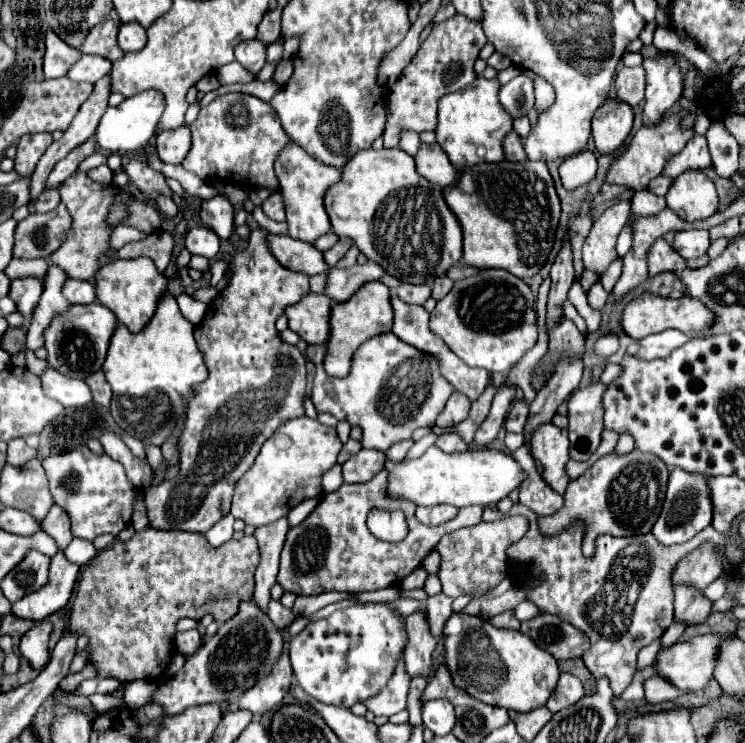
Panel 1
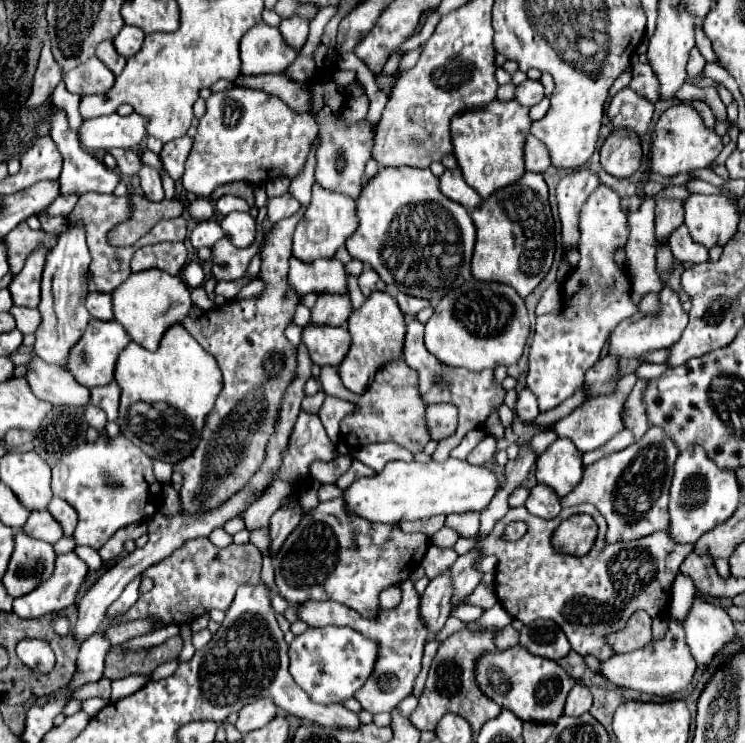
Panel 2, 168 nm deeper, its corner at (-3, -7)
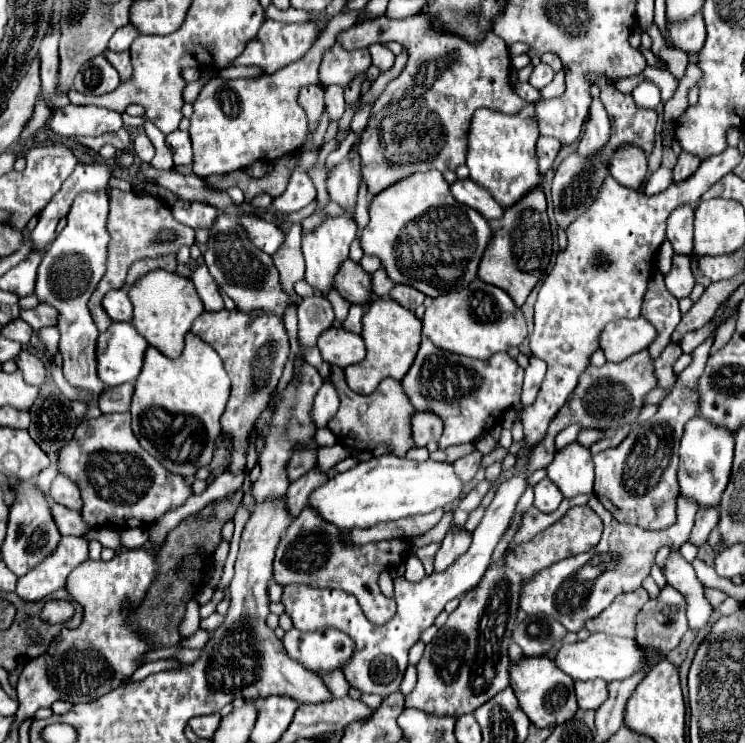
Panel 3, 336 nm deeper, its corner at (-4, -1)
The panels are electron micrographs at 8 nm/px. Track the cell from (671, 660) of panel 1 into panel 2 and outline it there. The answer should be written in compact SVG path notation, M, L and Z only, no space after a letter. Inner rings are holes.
M671 619L669 623L669 631L665 635L663 641L653 641L649 643L649 647L637 649L637 651L629 651L629 653L619 653L613 659L601 663L601 675L619 685L619 687L627 687L627 689L637 689L649 695L659 695L659 697L671 697L677 693L687 691L687 687L693 683L693 675L697 671L697 661L693 659L687 643L685 643L685 635L683 635L683 627Z

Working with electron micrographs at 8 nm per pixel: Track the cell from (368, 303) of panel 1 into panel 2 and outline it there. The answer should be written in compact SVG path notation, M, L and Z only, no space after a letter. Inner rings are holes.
M373 291L365 299L365 303L351 313L347 327L351 333L351 349L349 349L349 355L337 367L337 371L343 385L349 391L363 393L373 381L373 375L377 373L377 369L401 355L403 337L405 337L405 315L397 307L397 301L393 299L393 295L383 291Z

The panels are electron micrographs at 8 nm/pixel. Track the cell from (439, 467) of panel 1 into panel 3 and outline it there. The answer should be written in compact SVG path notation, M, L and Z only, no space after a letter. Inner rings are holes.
M380 455L358 463L352 469L338 473L336 477L330 477L326 485L314 489L308 507L314 509L324 521L340 529L368 529L376 523L430 513L436 507L444 507L446 503L456 501L462 495L462 489L464 483L456 477L450 463L432 459L418 463L406 457L400 459L394 455Z

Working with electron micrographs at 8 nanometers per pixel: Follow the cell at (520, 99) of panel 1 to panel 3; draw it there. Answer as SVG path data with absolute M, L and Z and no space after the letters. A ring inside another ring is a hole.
M540 63L540 65L534 67L534 71L532 71L532 75L530 75L530 85L536 87L536 89L542 89L542 87L546 87L552 79L554 79L554 69L552 69L550 65L546 65L546 63Z

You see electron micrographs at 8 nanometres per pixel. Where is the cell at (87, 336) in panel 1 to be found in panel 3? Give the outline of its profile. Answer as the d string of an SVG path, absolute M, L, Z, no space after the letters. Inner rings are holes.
M112 323L108 331L98 337L98 377L108 387L134 383L142 371L146 349L148 341L132 323Z

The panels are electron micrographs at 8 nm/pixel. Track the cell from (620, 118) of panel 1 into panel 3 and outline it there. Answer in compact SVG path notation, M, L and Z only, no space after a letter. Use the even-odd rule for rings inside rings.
M624 145L620 147L610 165L610 175L628 189L638 189L646 179L646 155L640 147Z

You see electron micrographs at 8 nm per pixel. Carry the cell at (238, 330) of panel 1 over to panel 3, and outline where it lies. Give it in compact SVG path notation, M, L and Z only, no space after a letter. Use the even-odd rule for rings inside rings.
M238 309L234 311L214 311L214 313L202 313L192 327L192 333L206 341L210 347L216 349L220 355L224 369L228 377L232 379L232 393L226 405L226 411L222 415L222 435L218 443L224 437L230 437L234 441L234 451L232 451L232 463L230 471L238 473L246 469L246 447L248 447L248 435L250 431L256 429L256 419L260 413L266 409L270 395L278 387L278 379L282 377L290 345L288 345L288 335L284 329L284 321L268 315L268 313L240 313Z

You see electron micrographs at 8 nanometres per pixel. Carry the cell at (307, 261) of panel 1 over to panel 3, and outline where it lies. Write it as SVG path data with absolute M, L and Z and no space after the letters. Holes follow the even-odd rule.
M344 261L340 273L336 275L336 291L350 303L370 307L372 303L372 275L362 269L360 263Z

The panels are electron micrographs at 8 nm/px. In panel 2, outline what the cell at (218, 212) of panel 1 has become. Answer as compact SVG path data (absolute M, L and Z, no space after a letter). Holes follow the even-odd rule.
M233 211L221 219L221 227L235 247L249 247L255 239L255 219L249 213Z

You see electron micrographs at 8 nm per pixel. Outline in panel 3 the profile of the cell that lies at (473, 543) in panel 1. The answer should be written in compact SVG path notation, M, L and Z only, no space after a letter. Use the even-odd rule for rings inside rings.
M430 543L430 545L420 547L416 551L416 557L422 561L422 565L426 569L426 575L430 575L434 571L434 555L436 555L438 549L440 549L440 543Z

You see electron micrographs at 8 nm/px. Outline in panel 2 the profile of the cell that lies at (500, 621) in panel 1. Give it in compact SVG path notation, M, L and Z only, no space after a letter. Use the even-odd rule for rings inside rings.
M501 629L501 631L497 631L497 635L495 635L495 643L497 643L497 647L501 647L501 649L517 645L517 643L519 643L519 639L517 639L517 631L515 631L515 629Z

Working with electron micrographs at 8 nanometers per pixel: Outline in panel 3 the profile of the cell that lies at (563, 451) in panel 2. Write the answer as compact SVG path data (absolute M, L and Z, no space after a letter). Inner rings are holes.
M570 443L548 465L548 479L562 491L564 497L592 493L594 465L590 451L578 443Z

